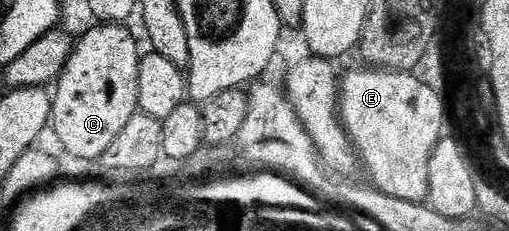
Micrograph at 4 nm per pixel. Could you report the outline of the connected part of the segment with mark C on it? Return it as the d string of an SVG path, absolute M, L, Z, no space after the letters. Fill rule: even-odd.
M95 25L92 31L84 33L71 48L71 56L65 69L53 87L51 101L50 130L55 130L55 139L75 159L97 161L109 149L111 142L125 129L129 117L139 111L137 97L137 73L141 52L136 43L136 36L127 32L123 25Z

